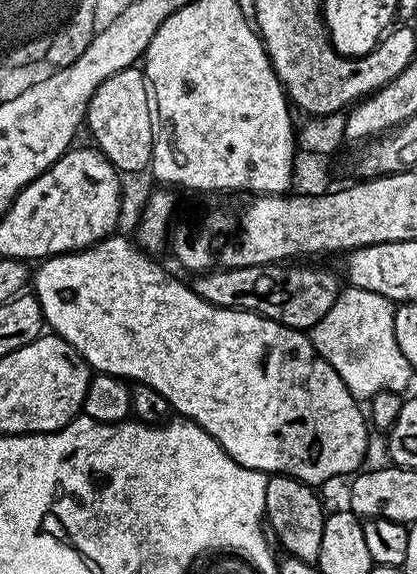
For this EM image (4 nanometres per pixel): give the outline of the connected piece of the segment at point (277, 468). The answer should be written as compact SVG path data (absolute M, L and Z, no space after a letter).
M110 234L90 248L81 248L78 252L66 252L63 256L50 256L36 265L31 276L31 292L37 297L39 306L45 315L45 323L56 335L62 336L81 357L89 363L94 373L106 376L119 376L126 382L136 382L151 386L151 390L159 390L163 398L167 398L170 409L178 417L192 420L235 462L242 464L244 468L259 470L266 474L284 474L302 480L310 486L320 486L329 478L336 476L352 477L365 463L368 438L371 433L367 423L366 413L361 413L362 405L357 397L347 390L343 378L335 374L335 370L325 359L313 349L312 339L304 331L281 325L275 320L269 320L258 313L245 312L242 309L223 309L211 302L205 301L187 283L176 280L161 264L156 264L152 255L146 254L138 248L132 239L125 236Z

